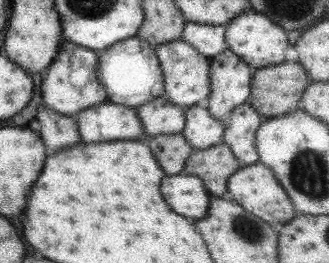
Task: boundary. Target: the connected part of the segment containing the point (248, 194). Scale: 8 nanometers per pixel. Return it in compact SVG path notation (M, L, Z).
M260 161L240 167L234 174L228 176L226 192L230 200L236 201L240 207L268 223L276 232L297 214L290 198L284 193L284 189L278 184L272 171L268 170L268 167L265 167Z

